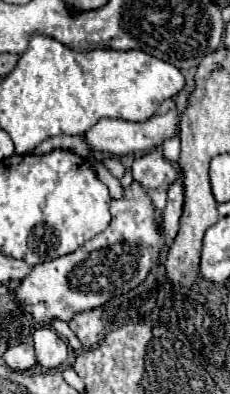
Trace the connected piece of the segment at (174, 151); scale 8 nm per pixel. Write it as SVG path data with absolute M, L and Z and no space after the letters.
M175 135L175 137L171 137L171 139L167 139L165 141L165 145L163 145L163 153L165 153L165 157L169 159L169 161L177 161L179 159L179 137Z

